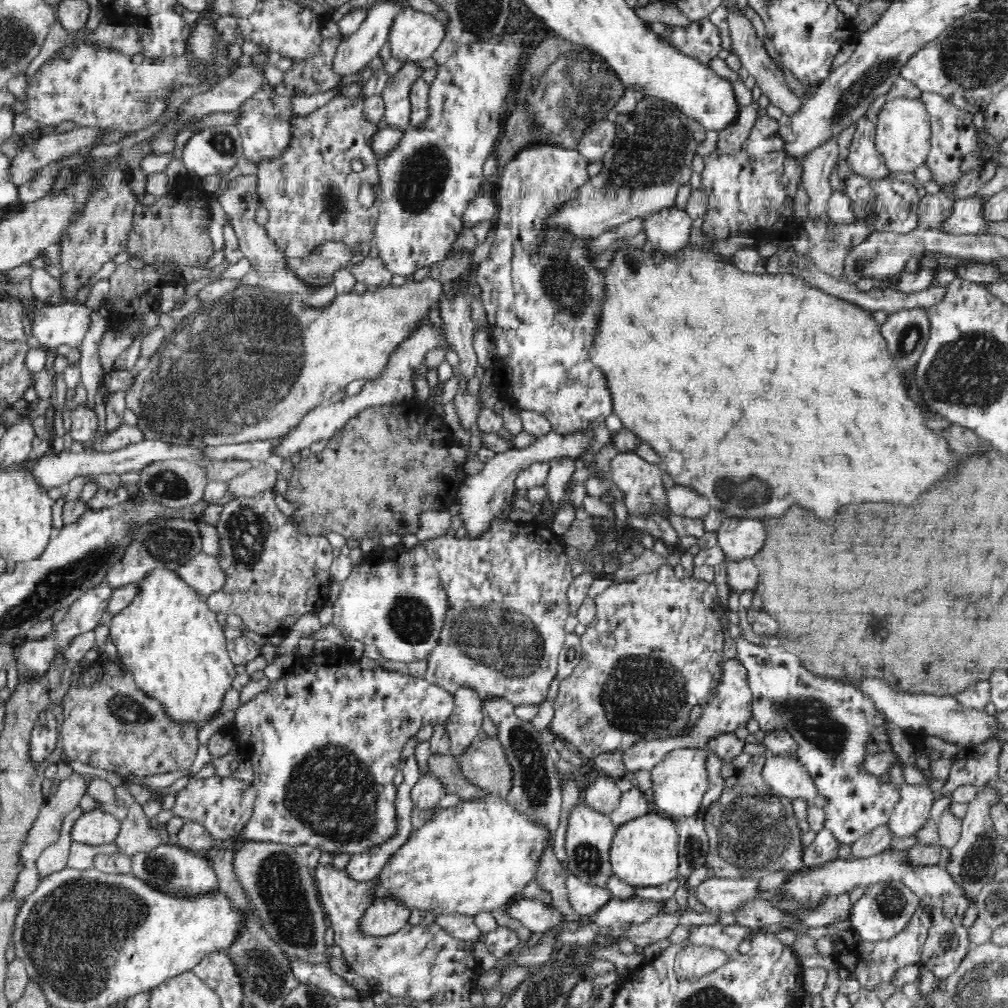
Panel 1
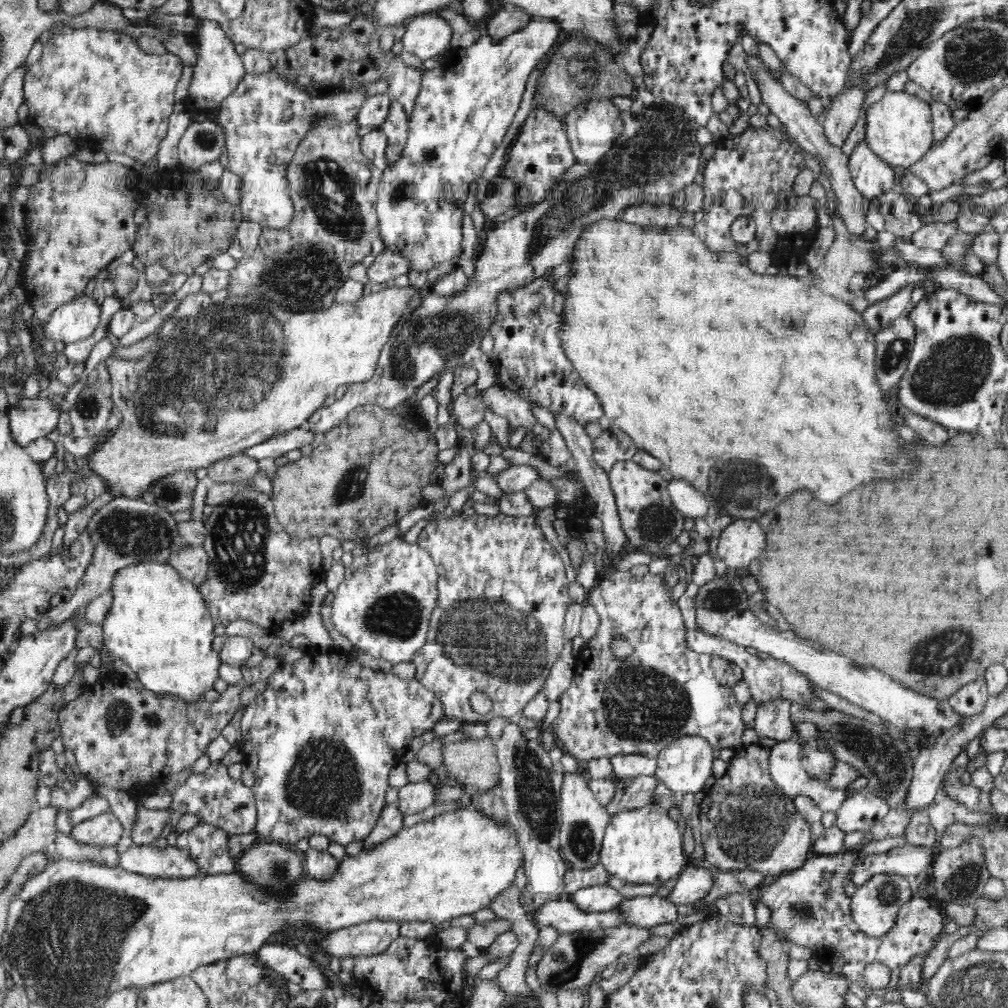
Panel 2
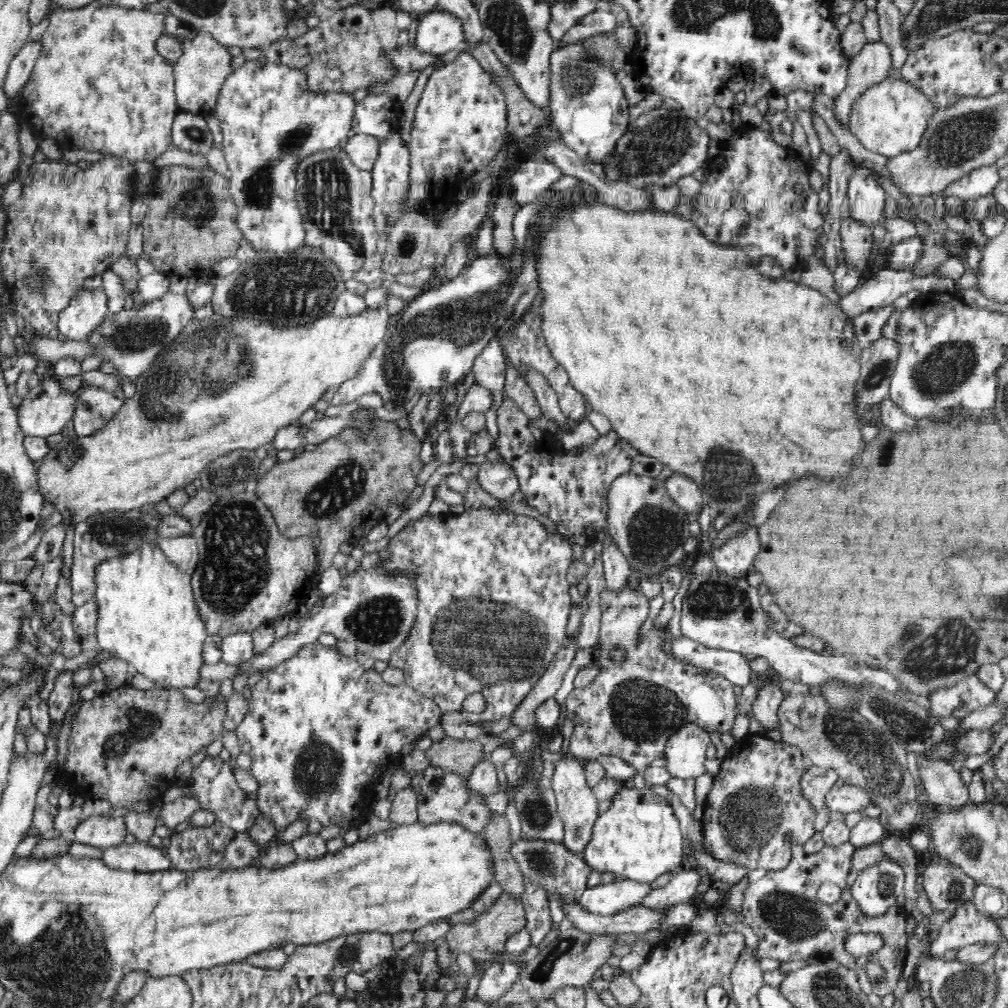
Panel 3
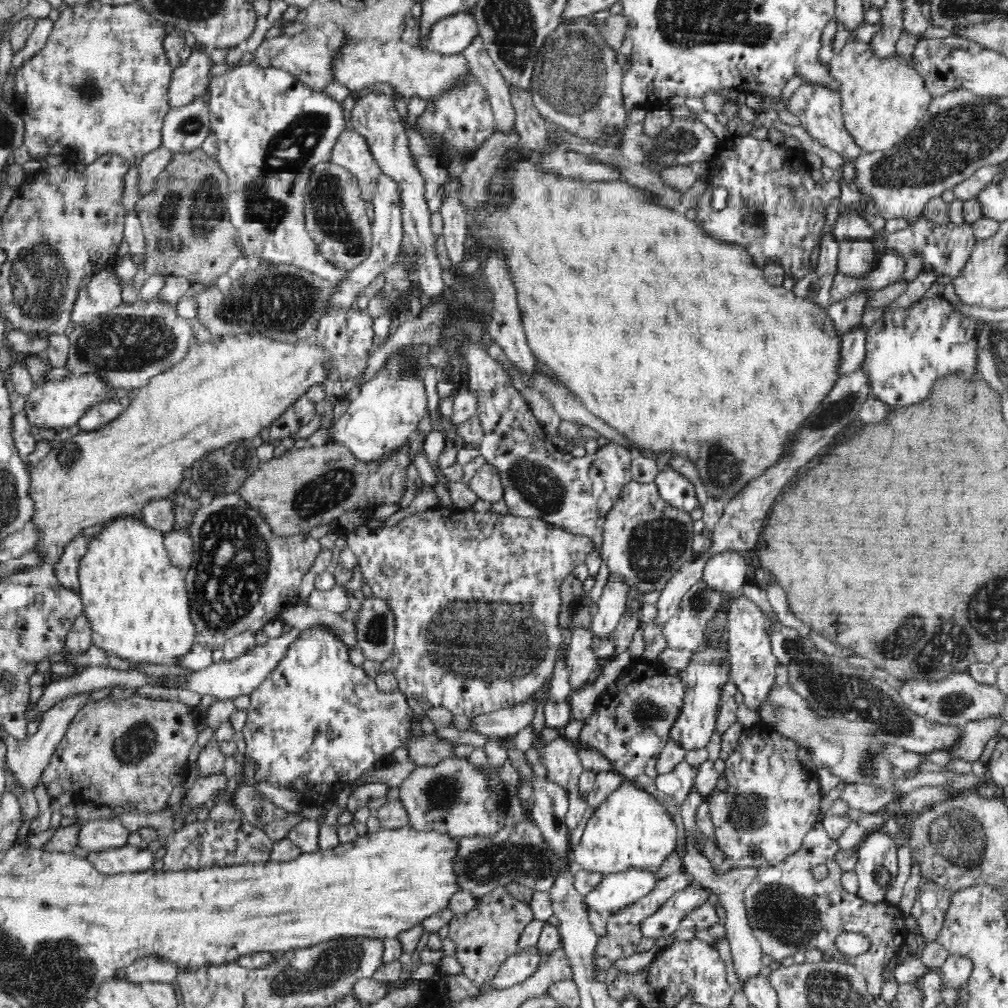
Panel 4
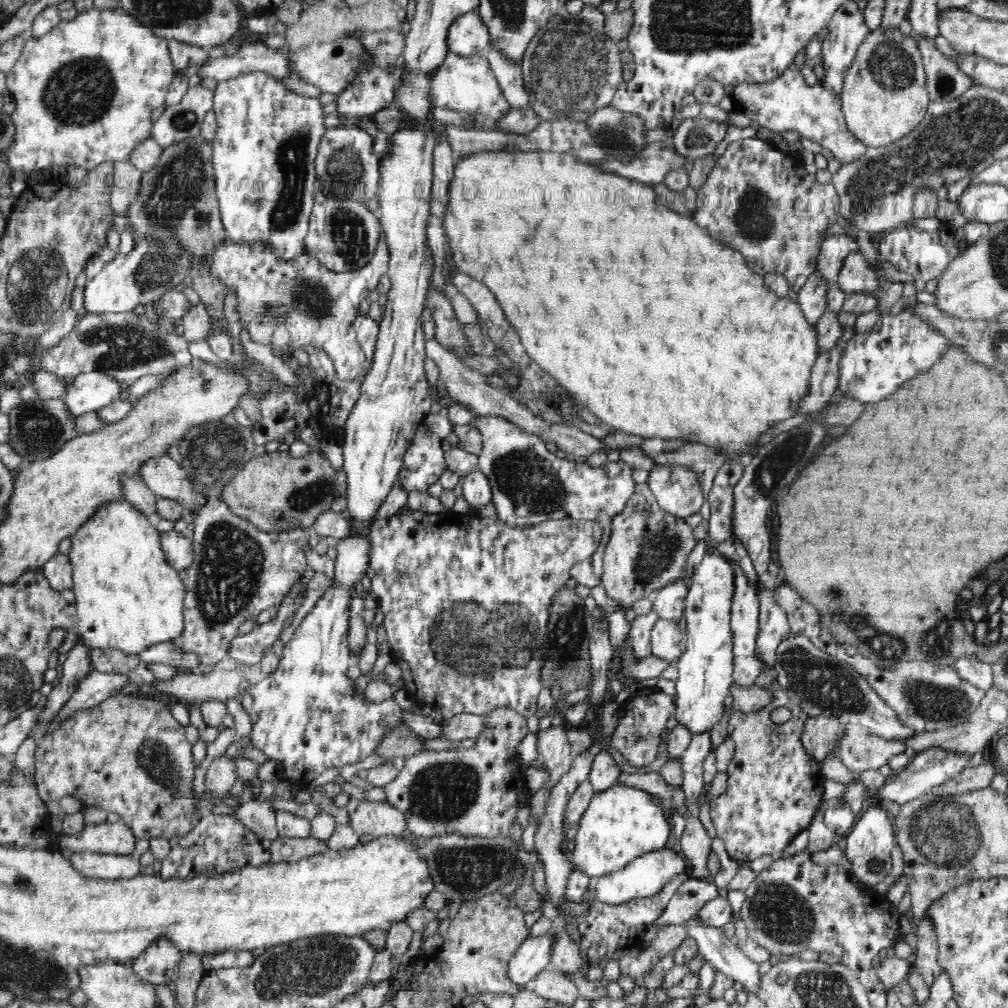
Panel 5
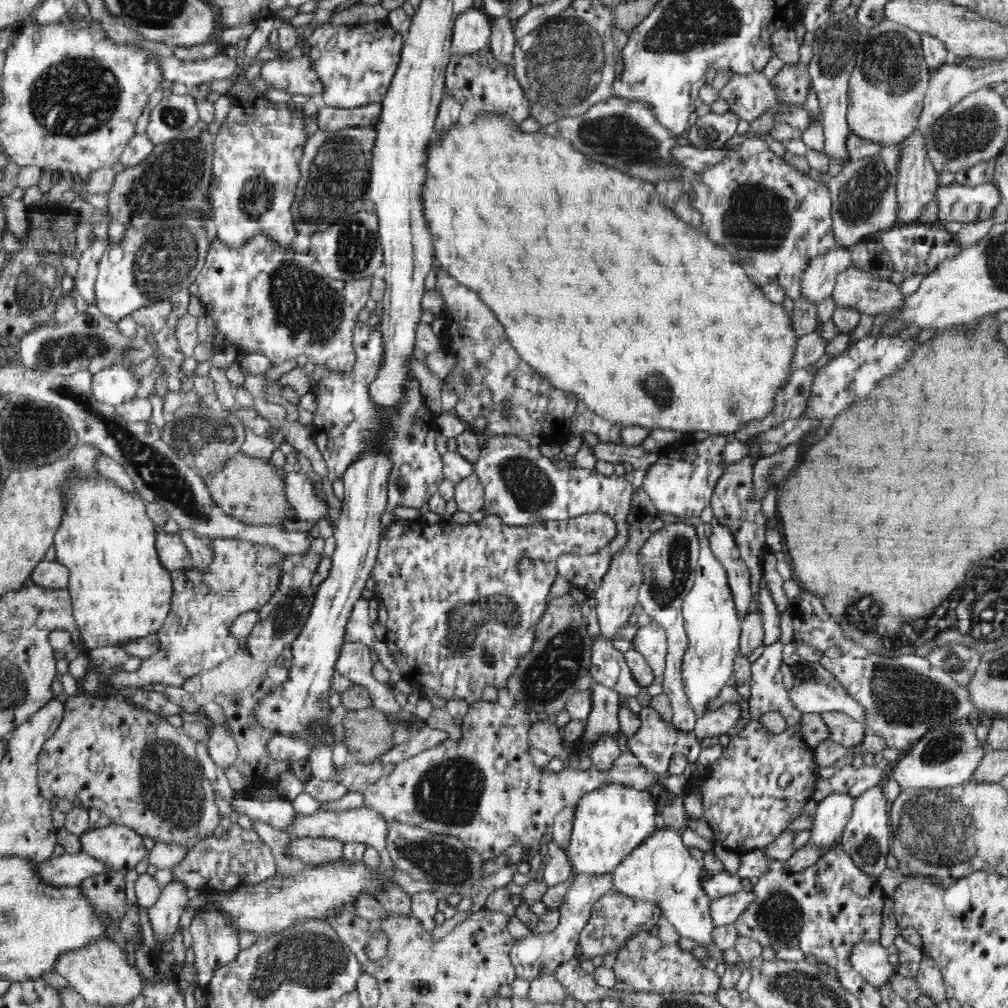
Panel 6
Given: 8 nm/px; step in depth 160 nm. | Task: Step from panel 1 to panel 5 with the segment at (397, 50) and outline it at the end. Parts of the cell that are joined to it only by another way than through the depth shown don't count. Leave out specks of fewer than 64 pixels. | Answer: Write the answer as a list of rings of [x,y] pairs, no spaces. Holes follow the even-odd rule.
[[[476,11],[456,18],[448,28],[448,36],[446,36],[448,51],[460,56],[483,53],[487,50],[488,42],[488,29]]]

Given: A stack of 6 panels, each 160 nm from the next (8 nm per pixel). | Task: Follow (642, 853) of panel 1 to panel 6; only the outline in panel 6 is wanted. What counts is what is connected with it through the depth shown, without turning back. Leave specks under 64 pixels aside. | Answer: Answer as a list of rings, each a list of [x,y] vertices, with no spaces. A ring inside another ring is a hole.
[[[610,785],[584,794],[577,802],[576,818],[566,848],[575,874],[589,876],[611,873],[635,848],[656,834],[662,825],[656,800],[650,791]]]

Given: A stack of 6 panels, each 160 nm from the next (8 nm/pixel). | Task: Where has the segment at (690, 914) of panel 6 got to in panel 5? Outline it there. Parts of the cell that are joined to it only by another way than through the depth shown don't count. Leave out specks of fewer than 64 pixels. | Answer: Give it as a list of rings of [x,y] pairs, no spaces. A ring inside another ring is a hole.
[[[664,848],[658,852],[644,854],[643,857],[635,858],[629,862],[622,870],[612,872],[603,877],[594,878],[593,901],[604,904],[618,906],[636,898],[644,898],[658,894],[665,882],[674,873],[684,873],[687,865],[677,850]],[[695,919],[684,922],[688,927],[688,935],[694,938],[699,946],[700,954],[714,969],[720,970],[735,982],[740,982],[747,995],[760,993],[762,976],[759,964],[752,962],[735,940],[724,935],[723,927],[712,927],[698,924]]]

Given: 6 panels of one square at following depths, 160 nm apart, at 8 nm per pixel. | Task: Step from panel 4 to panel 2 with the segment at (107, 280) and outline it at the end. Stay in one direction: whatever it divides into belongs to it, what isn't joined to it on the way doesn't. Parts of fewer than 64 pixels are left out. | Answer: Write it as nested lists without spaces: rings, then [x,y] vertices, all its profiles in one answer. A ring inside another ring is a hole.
[[[80,297],[54,309],[44,322],[44,336],[52,342],[78,342],[88,338],[100,322],[101,307],[93,297]]]

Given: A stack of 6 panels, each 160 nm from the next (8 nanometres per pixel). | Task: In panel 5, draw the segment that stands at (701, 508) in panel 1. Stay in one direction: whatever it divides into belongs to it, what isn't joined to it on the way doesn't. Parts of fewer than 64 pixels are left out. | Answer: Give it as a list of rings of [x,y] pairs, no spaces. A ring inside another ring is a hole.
[[[660,465],[649,471],[647,481],[659,506],[669,514],[688,518],[700,512],[705,496],[696,474],[678,465]]]

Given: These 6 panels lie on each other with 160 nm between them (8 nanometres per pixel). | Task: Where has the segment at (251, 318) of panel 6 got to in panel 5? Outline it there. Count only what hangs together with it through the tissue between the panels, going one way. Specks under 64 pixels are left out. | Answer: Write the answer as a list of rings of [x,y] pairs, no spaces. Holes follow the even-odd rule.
[[[382,230],[379,232],[373,257],[358,270],[341,273],[328,269],[320,260],[308,254],[300,256],[296,261],[286,262],[276,258],[269,248],[261,243],[233,241],[226,238],[216,246],[212,273],[221,276],[227,284],[227,293],[231,287],[236,289],[241,322],[250,333],[253,342],[271,348],[281,348],[282,352],[290,353],[310,343],[328,353],[341,381],[352,381],[363,372],[365,363],[365,354],[354,332],[353,322],[359,314],[360,302],[378,287],[382,276],[388,273],[390,262],[388,256],[390,256],[390,251],[386,243],[386,233]]]

